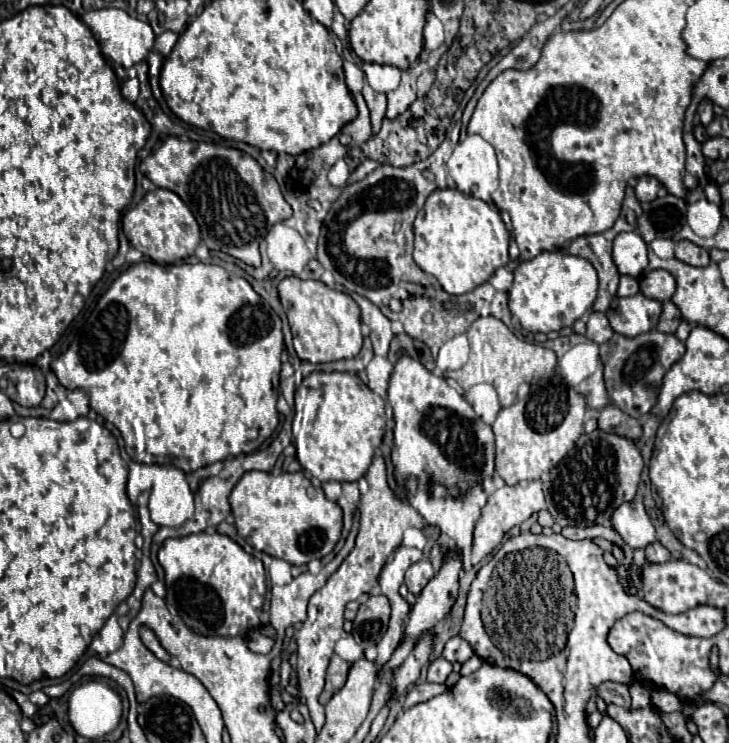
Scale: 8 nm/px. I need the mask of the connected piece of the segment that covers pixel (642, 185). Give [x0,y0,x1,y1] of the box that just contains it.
[635,176,661,202]

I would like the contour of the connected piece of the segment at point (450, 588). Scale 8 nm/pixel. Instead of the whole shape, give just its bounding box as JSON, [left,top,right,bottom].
[405,552,461,640]

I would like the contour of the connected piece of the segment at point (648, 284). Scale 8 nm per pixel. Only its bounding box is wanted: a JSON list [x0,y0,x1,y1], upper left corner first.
[639,270,677,302]

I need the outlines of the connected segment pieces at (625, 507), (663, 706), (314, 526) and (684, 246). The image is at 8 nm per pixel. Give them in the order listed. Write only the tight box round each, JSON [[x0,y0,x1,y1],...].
[[611,496,655,548],[651,690,683,712],[229,470,343,566],[675,240,709,266]]

